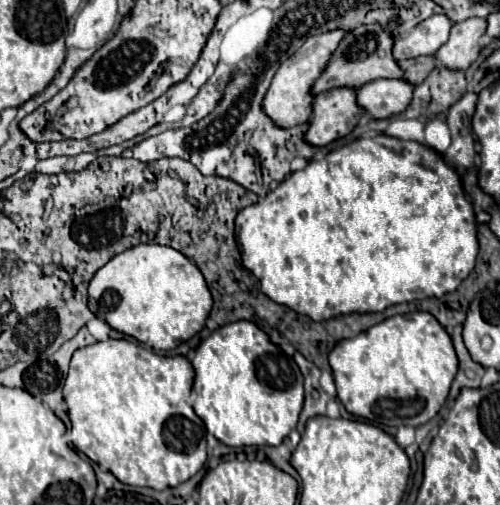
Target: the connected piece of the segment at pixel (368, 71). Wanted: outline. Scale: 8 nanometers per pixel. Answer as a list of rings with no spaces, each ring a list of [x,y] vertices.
[[[372,23],[372,25],[360,25],[354,31],[348,31],[344,35],[344,39],[340,41],[338,49],[334,51],[330,63],[326,65],[324,73],[320,75],[320,79],[314,83],[312,91],[314,93],[322,93],[334,87],[360,87],[368,81],[374,79],[398,79],[404,75],[402,67],[398,65],[398,61],[392,57],[392,45],[394,45],[394,37],[392,33],[384,31],[384,27],[380,23]]]

